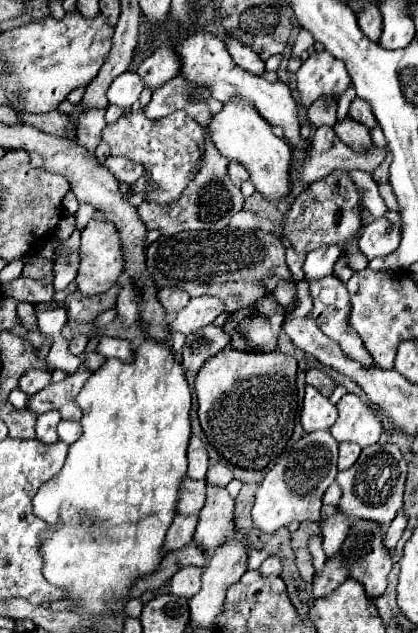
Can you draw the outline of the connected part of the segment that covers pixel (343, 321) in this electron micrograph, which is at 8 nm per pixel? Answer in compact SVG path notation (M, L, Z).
M325 276L325 278L319 278L319 280L309 280L309 290L311 290L311 296L313 296L313 310L311 310L311 316L313 320L317 322L317 326L321 328L321 332L325 336L329 336L331 340L337 340L341 350L365 364L365 366L373 366L373 358L369 356L369 352L365 350L363 346L363 340L359 338L359 334L353 330L353 326L349 324L349 312L351 312L351 302L349 302L349 292L347 292L347 286L337 278L337 276Z

